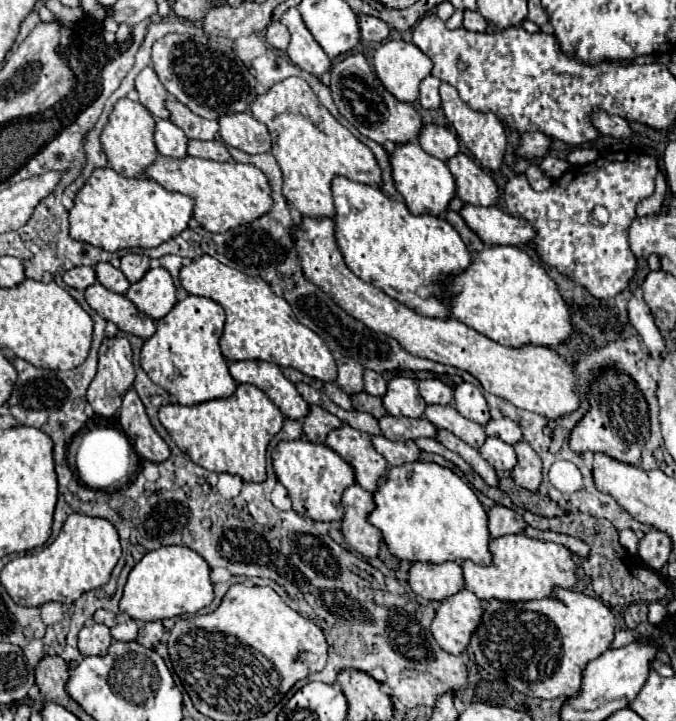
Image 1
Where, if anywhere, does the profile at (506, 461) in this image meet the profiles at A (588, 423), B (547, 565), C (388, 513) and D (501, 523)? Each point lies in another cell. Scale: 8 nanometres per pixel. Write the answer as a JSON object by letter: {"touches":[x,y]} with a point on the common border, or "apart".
{"A":"apart","B":"apart","C":"apart","D":"apart"}

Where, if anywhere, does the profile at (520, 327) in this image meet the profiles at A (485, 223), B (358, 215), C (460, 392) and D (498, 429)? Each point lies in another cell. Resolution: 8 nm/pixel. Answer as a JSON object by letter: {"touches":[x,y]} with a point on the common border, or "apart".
{"A":{"touches":[503,245]},"B":{"touches":[452,279]},"C":"apart","D":"apart"}

